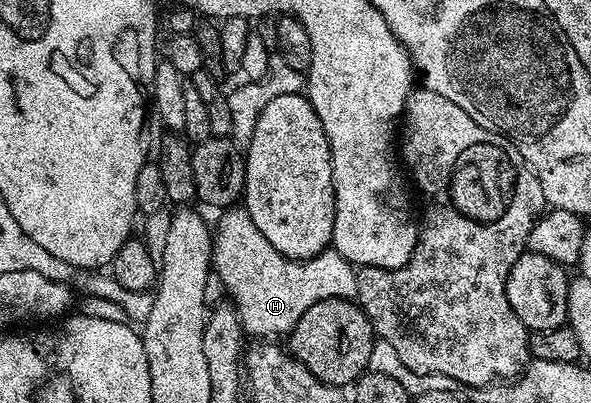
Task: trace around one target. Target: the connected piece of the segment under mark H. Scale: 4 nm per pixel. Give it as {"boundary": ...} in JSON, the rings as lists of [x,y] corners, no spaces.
{"boundary":[[[239,205],[224,210],[219,228],[213,231],[213,271],[228,291],[244,332],[255,337],[279,337],[301,321],[305,309],[326,299],[354,300],[357,293],[356,268],[341,253],[328,249],[311,259],[287,259],[253,225],[253,217]]]}

